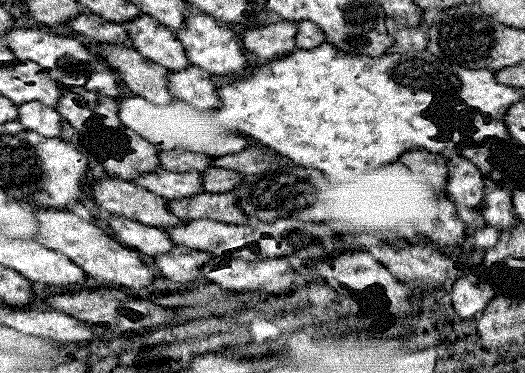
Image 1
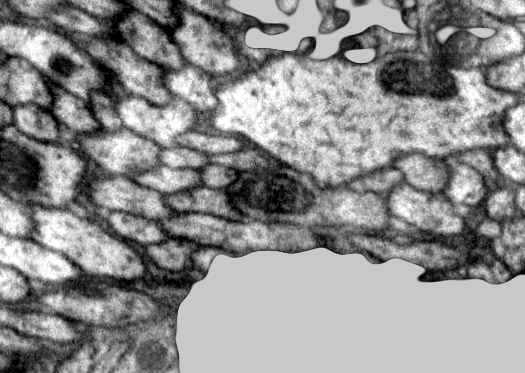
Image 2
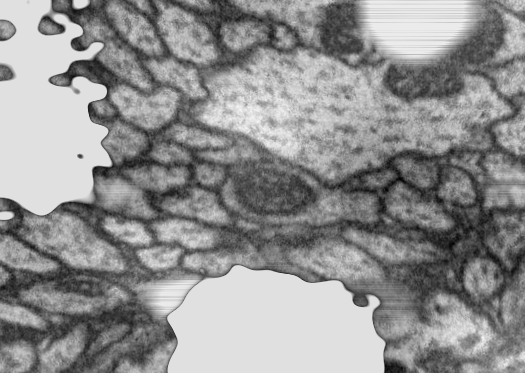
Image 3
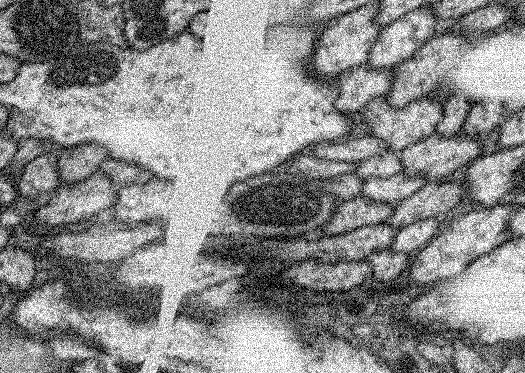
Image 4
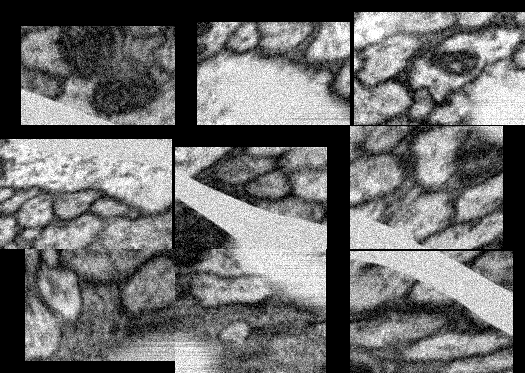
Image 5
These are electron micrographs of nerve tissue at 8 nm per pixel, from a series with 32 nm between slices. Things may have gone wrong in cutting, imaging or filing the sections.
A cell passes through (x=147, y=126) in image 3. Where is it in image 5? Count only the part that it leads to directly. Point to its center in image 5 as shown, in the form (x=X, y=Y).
(x=365, y=107)

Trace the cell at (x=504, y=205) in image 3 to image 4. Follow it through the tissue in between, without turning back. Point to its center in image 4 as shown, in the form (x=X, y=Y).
(x=0, y=193)

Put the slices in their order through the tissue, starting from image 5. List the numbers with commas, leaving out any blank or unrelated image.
5, 1, 2, 4, 3

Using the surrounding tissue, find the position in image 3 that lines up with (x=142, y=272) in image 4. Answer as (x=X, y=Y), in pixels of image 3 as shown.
(x=370, y=273)

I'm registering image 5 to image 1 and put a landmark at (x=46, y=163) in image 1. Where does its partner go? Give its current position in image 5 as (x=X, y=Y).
(x=459, y=146)

